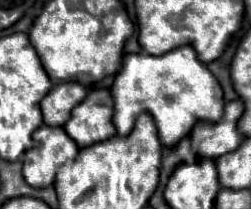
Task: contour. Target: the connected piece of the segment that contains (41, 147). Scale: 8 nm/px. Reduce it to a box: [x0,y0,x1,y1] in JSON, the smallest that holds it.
[22,125,78,187]

